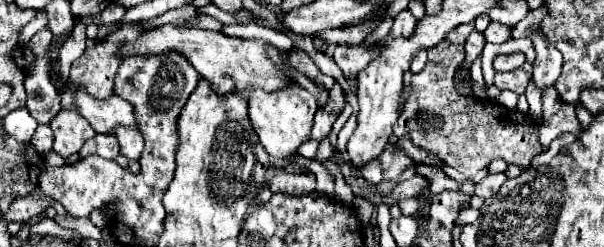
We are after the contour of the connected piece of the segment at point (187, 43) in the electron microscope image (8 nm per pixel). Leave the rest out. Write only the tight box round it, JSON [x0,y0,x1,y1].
[122,25,296,99]

